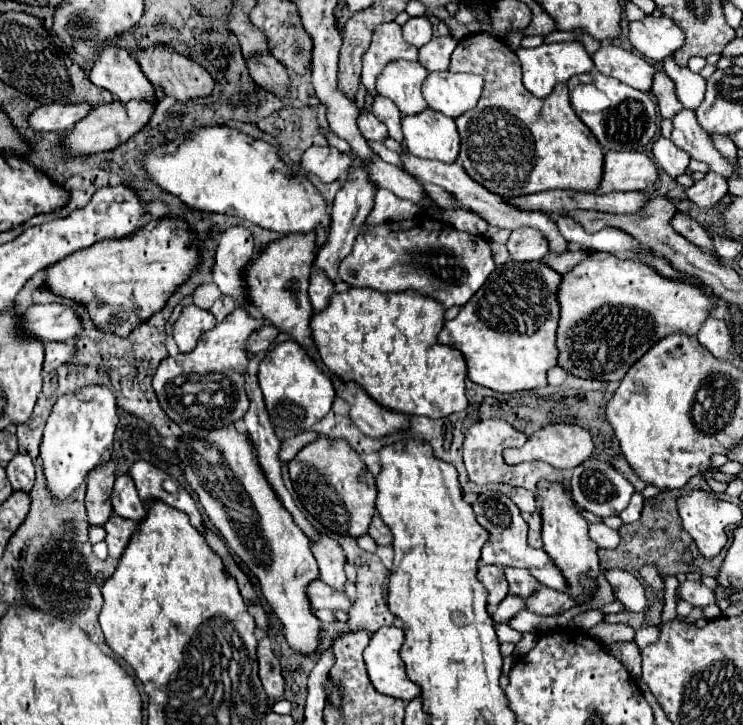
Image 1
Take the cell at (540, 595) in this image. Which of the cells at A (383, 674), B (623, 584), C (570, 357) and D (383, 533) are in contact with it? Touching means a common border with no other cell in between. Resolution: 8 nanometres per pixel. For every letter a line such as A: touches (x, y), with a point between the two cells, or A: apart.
A: apart
B: apart
C: apart
D: apart

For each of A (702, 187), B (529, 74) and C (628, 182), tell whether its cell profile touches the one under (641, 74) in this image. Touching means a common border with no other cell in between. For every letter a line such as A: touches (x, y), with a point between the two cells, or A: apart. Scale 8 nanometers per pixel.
A: apart
B: touches (592, 61)
C: apart

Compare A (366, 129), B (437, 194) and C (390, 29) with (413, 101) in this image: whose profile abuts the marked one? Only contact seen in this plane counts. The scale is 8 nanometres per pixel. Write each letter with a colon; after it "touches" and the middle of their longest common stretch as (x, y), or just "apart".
A: apart
B: apart
C: touches (385, 67)

